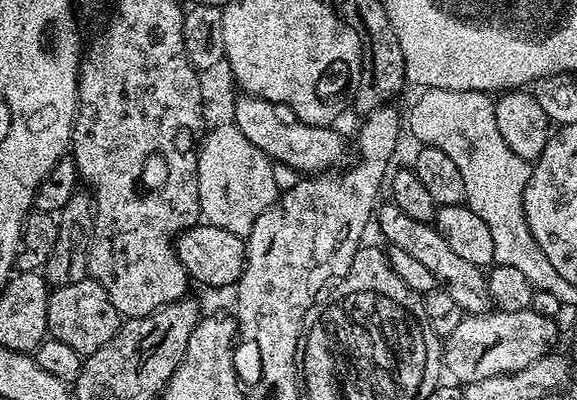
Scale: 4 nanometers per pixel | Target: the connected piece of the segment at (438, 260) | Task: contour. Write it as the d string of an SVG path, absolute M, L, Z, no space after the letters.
M393 200L387 201L387 206L377 207L376 226L377 222L383 236L388 240L387 243L411 253L416 260L423 262L438 278L441 289L450 293L452 300L456 300L456 304L460 304L467 315L488 314L495 309L483 267L468 264L468 260L461 258L457 252L452 252L452 248L448 248L448 243L444 241L444 236L440 236L440 232L431 223L412 220Z

